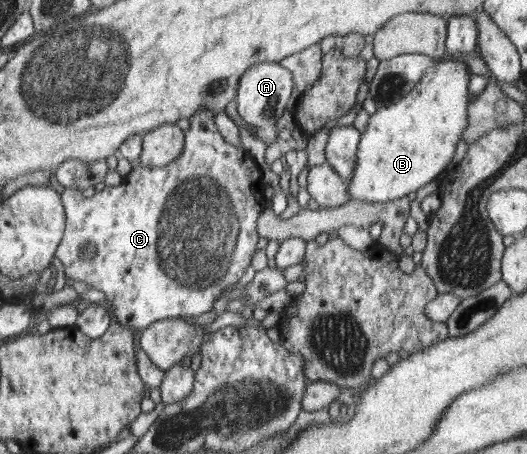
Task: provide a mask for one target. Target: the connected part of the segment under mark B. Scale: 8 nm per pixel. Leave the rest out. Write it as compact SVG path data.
M442 55L404 100L378 108L370 116L358 147L354 175L348 183L349 198L386 202L407 196L420 187L431 189L430 181L450 163L468 127L471 74L465 62Z

